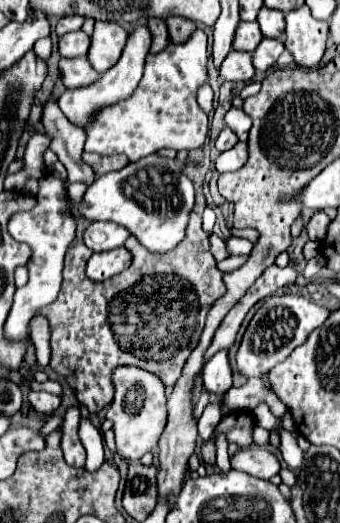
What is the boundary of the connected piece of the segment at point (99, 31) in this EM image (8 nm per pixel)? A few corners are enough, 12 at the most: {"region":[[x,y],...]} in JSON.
{"region":[[98,20],[88,60],[100,74],[120,58],[128,32]]}

